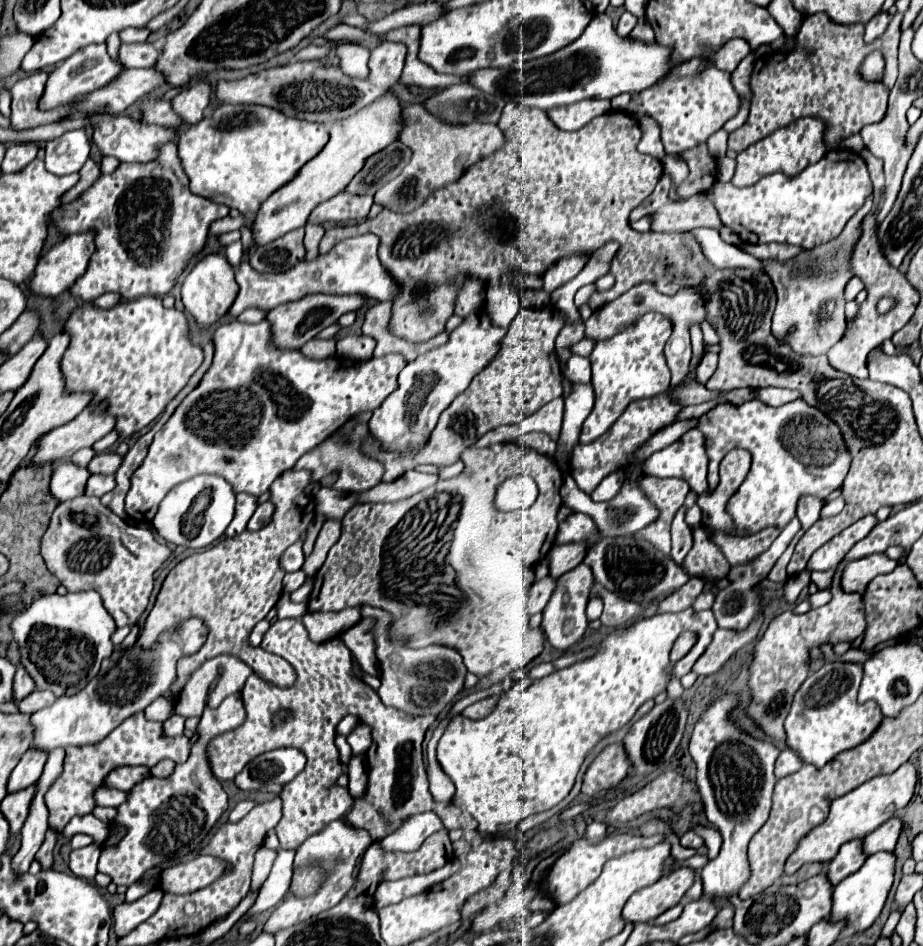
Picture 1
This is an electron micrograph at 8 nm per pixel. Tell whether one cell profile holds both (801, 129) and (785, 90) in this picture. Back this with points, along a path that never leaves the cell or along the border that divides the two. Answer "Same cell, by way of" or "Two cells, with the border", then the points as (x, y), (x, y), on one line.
Two cells, with the border (738, 153), (743, 152), (748, 146), (759, 142), (762, 138), (769, 136), (772, 132), (805, 117), (815, 117), (825, 124), (823, 139), (829, 150)

